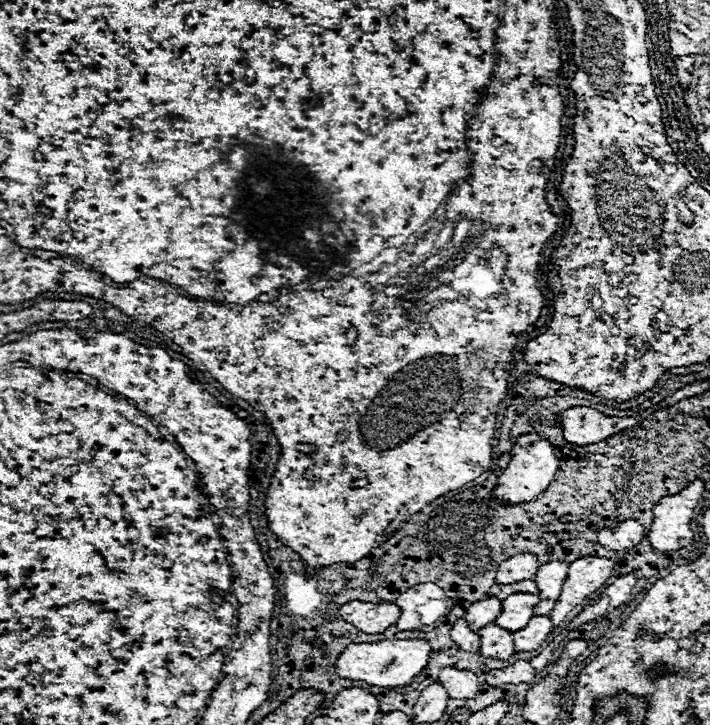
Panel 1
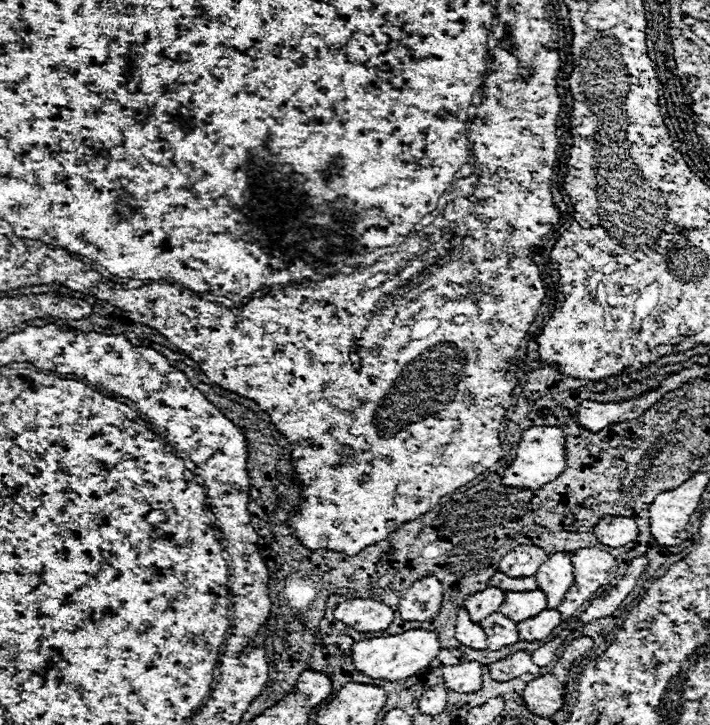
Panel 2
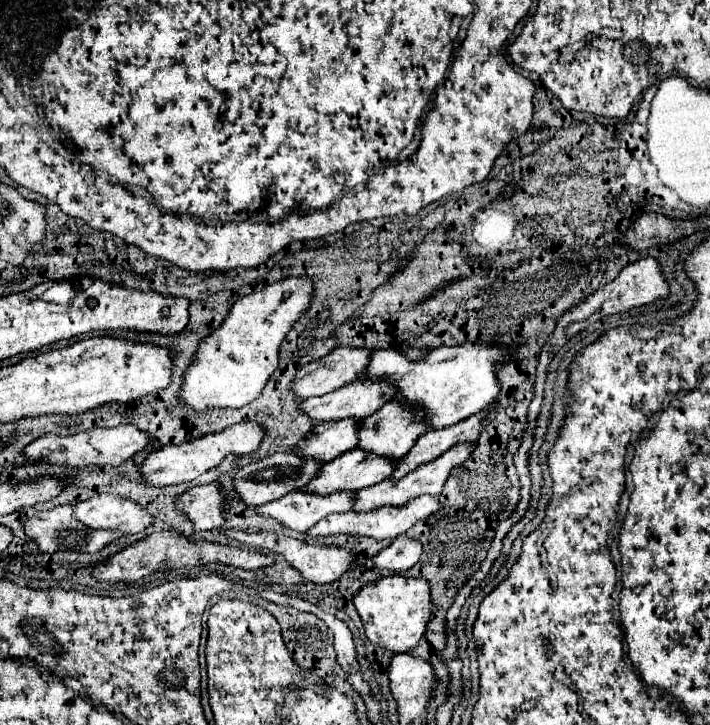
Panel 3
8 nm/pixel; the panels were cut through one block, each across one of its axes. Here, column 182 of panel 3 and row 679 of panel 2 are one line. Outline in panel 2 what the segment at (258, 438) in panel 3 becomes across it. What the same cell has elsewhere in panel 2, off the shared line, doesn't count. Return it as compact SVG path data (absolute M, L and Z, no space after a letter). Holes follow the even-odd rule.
M464 662L460 666L444 666L444 686L458 694L474 694L482 688L482 674L478 662Z

